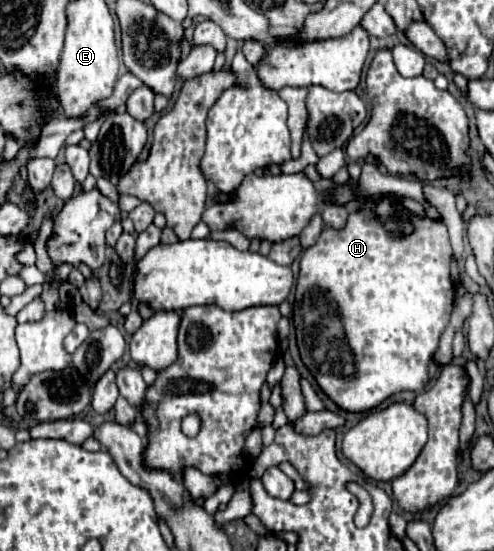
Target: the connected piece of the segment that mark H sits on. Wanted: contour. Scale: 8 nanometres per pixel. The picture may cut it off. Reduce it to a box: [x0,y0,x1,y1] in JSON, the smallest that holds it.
[294,199,454,413]

